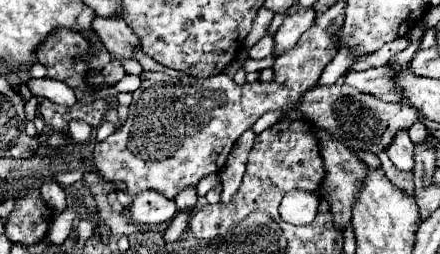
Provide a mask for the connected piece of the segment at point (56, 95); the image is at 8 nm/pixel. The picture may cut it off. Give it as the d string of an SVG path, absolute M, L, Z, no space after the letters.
M33 79L29 81L29 89L35 93L35 97L51 99L53 103L59 105L75 105L77 101L73 89L55 79Z

